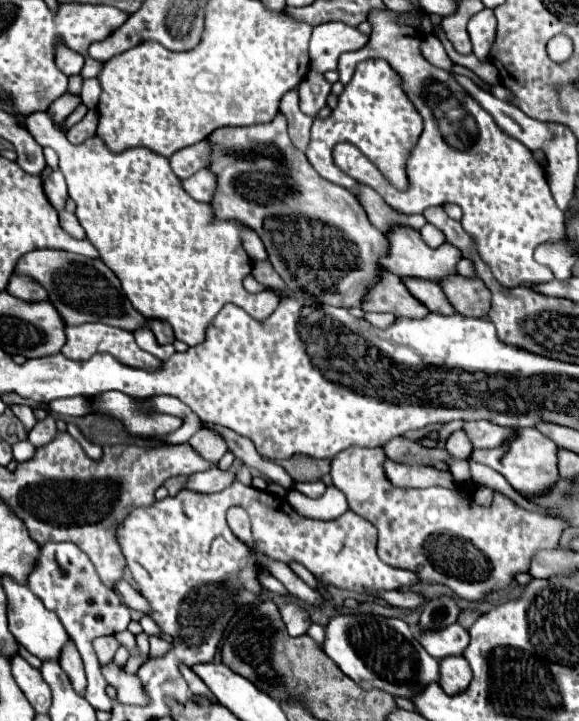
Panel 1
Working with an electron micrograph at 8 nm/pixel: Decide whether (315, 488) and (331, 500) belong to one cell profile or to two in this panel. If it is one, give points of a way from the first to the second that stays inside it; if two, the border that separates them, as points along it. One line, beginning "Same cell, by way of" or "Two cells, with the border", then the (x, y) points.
Two cells, with the border (292, 491), (298, 494), (303, 494), (306, 498), (311, 498), (315, 500), (321, 497), (321, 495), (324, 495), (326, 487)

